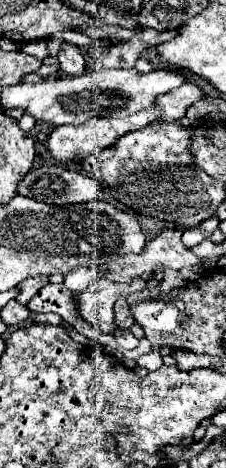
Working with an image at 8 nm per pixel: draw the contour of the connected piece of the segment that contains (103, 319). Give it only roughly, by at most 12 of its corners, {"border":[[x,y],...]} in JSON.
{"border":[[100,277],[84,293],[84,319],[110,333],[112,307],[122,295],[146,287],[142,277],[130,285]]}

